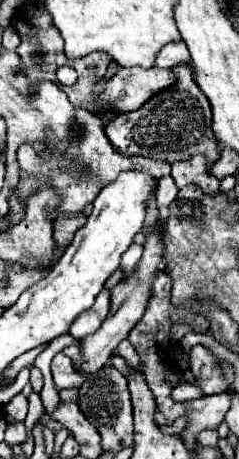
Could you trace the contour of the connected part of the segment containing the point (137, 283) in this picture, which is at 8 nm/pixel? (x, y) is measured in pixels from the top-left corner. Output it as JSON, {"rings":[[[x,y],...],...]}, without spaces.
{"rings":[[[148,234],[146,236],[146,244],[144,244],[144,256],[142,256],[142,262],[138,264],[138,270],[124,282],[120,282],[116,288],[112,288],[112,308],[110,308],[110,314],[108,318],[102,322],[102,326],[86,336],[82,340],[82,356],[84,356],[84,362],[82,366],[78,368],[80,372],[96,372],[100,370],[104,364],[108,364],[110,356],[112,356],[112,350],[124,340],[128,338],[128,332],[136,326],[136,322],[142,318],[142,312],[146,308],[146,302],[148,302],[148,296],[150,296],[150,284],[152,284],[152,278],[154,278],[154,272],[160,272],[166,268],[166,260],[162,258],[162,244],[160,244],[160,238],[156,234]]]}

